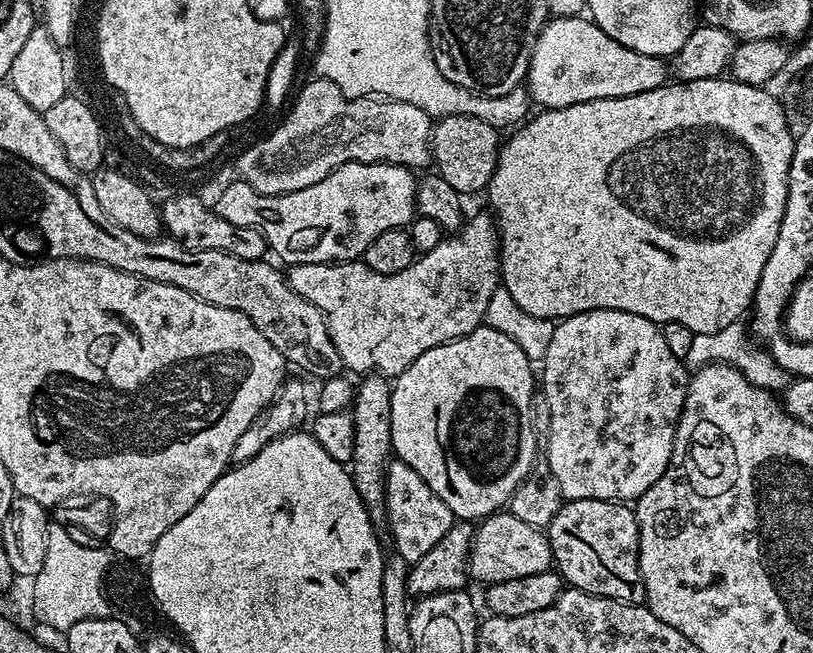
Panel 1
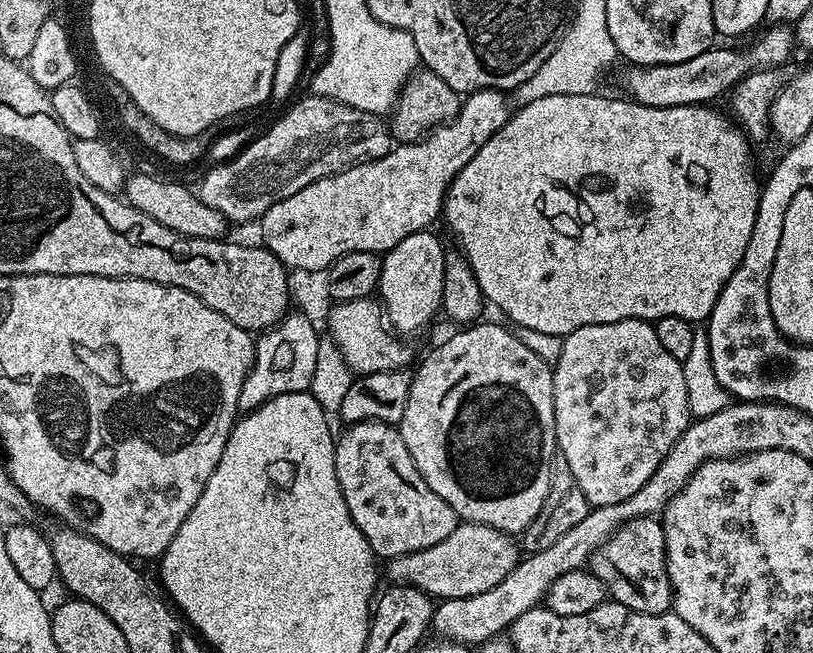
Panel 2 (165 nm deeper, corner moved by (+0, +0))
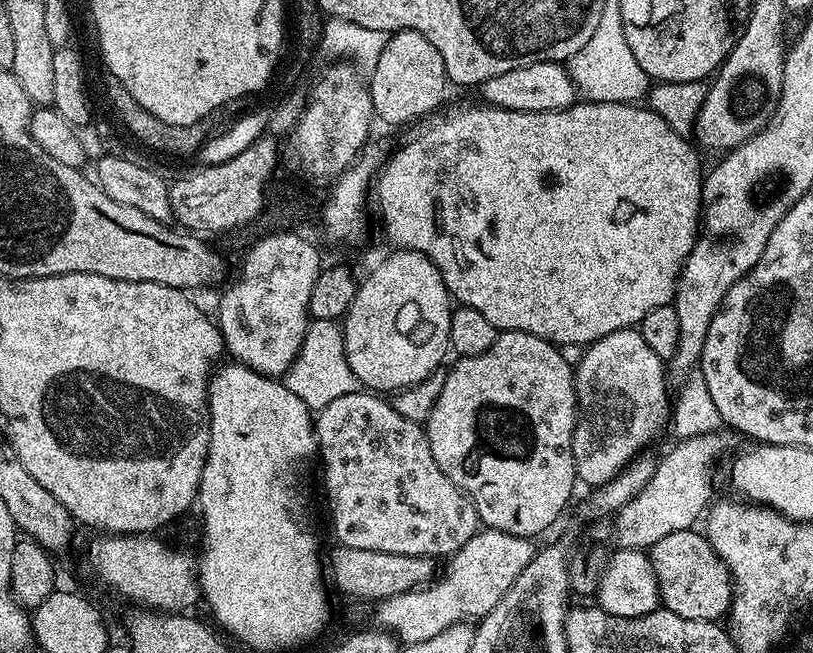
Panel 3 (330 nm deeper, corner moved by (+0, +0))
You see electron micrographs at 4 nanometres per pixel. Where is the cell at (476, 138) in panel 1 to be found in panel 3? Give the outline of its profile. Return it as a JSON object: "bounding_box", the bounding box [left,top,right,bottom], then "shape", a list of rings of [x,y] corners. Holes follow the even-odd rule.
{"bounding_box":[367,28,450,124],"shape":[[[401,28],[388,36],[388,44],[382,50],[378,62],[370,69],[371,78],[367,81],[368,93],[372,99],[372,111],[377,121],[385,120],[388,124],[408,124],[415,116],[424,116],[432,112],[444,100],[444,95],[450,89],[450,81],[446,74],[446,66],[442,62],[442,54],[427,38],[422,38],[414,30]]]}

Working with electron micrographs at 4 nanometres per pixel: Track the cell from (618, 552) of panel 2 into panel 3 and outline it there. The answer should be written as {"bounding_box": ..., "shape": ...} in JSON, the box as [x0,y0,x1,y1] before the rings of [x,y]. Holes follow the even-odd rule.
{"bounding_box":[650,527,732,620],"shape":[[[695,527],[686,530],[674,530],[654,542],[650,549],[652,569],[658,582],[661,605],[667,611],[678,614],[682,618],[691,620],[715,620],[727,617],[728,607],[732,605],[732,576],[728,573],[727,566],[718,558],[716,551],[710,546],[707,535],[703,531],[696,532]]]}

